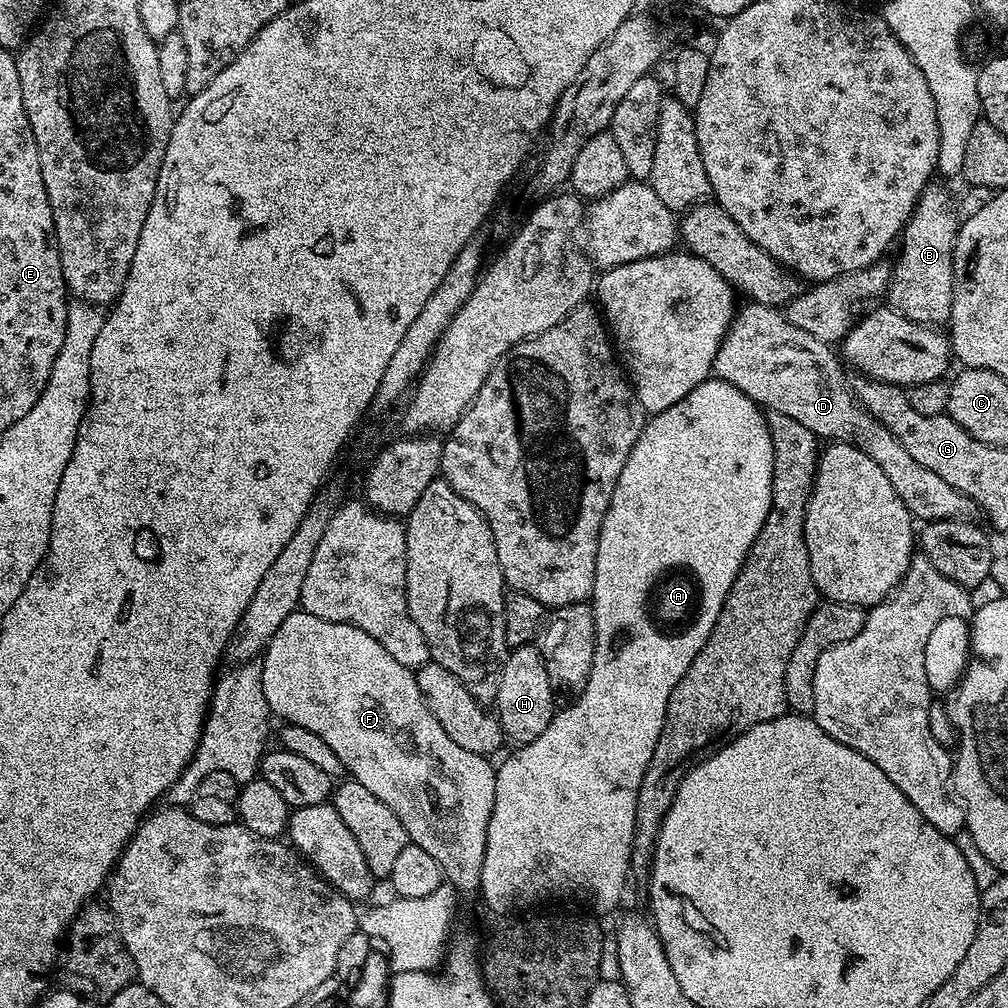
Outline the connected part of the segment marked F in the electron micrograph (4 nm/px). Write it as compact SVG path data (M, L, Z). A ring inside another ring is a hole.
M297 610L278 627L263 653L262 690L273 714L279 719L281 716L281 721L318 734L342 758L345 773L362 782L374 798L386 802L398 814L398 822L406 826L409 841L433 856L444 871L445 881L457 893L475 893L479 889L490 814L494 810L496 768L488 765L485 757L462 750L446 734L442 722L429 710L422 690L418 690L413 669L394 662L394 657L379 642L374 642L366 630L342 622L326 622L326 618L314 618L314 614Z

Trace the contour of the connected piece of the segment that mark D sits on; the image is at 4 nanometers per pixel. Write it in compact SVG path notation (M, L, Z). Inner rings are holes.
M755 302L745 305L745 308L743 305L733 316L724 341L720 343L720 349L712 363L715 379L738 386L738 390L742 390L742 394L759 404L761 409L786 414L797 422L802 422L802 426L806 426L806 430L813 432L817 438L828 442L855 444L861 448L870 458L874 458L874 462L878 462L878 466L882 466L882 474L890 478L890 486L894 486L898 498L902 498L906 510L910 510L917 521L972 520L977 515L977 506L969 496L954 490L954 486L938 478L934 470L926 470L926 466L920 465L906 451L906 446L902 446L902 442L898 442L898 438L894 438L894 434L890 434L890 430L886 430L882 422L878 422L878 418L874 418L861 406L853 385L850 380L848 384L847 378L844 377L845 365L833 345L814 338L814 334L806 334L806 330L800 329L799 326L794 326L794 322L785 318L779 307Z

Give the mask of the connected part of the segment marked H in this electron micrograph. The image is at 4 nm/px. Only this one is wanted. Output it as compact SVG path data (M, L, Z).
M531 643L511 649L507 658L504 659L502 678L498 682L498 694L494 701L494 715L500 721L500 729L504 732L505 737L509 741L513 740L513 745L519 746L534 742L534 738L538 738L538 734L542 734L542 730L546 730L546 726L550 726L552 717L558 708L558 704L552 701L552 696L554 697L554 689L546 674L546 666L542 662L539 647L535 643Z

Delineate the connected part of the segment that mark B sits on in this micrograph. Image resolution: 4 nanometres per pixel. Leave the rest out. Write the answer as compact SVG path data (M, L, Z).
M936 182L929 183L916 203L916 209L908 220L898 240L900 253L896 256L896 264L891 265L892 278L888 281L886 300L896 312L901 312L910 322L918 322L929 326L944 326L952 319L954 306L954 246L958 231L958 216L952 209L952 196Z

